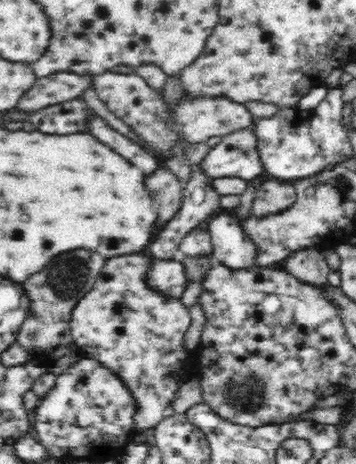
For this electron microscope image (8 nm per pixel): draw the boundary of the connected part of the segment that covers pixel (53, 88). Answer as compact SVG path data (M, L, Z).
M59 72L36 78L33 85L20 97L17 109L37 111L47 105L71 101L93 87L93 74Z

